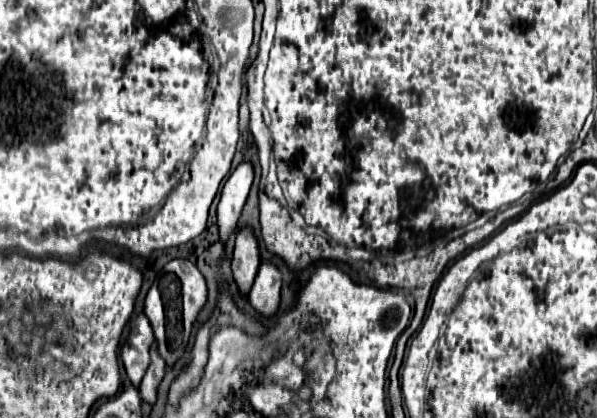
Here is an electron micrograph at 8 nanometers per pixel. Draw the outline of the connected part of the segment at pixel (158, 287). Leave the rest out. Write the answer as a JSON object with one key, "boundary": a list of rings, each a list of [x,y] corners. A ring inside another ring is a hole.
{"boundary":[[[175,258],[171,262],[167,262],[163,266],[159,278],[155,280],[151,292],[147,292],[143,312],[151,320],[155,338],[159,342],[159,354],[165,358],[167,366],[181,360],[183,350],[191,336],[191,326],[193,326],[199,310],[203,308],[205,300],[207,300],[205,278],[201,276],[201,272],[197,270],[197,266],[193,262],[183,260],[183,258]]]}

